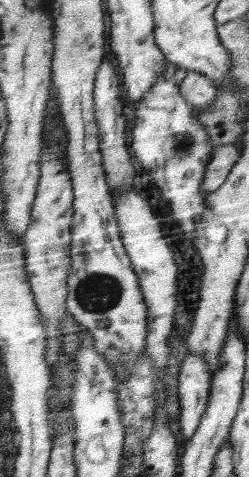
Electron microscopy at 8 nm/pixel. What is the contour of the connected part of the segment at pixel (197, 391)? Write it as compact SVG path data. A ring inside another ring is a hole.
M189 353L181 373L181 425L187 443L196 435L211 398L212 367L203 355Z

